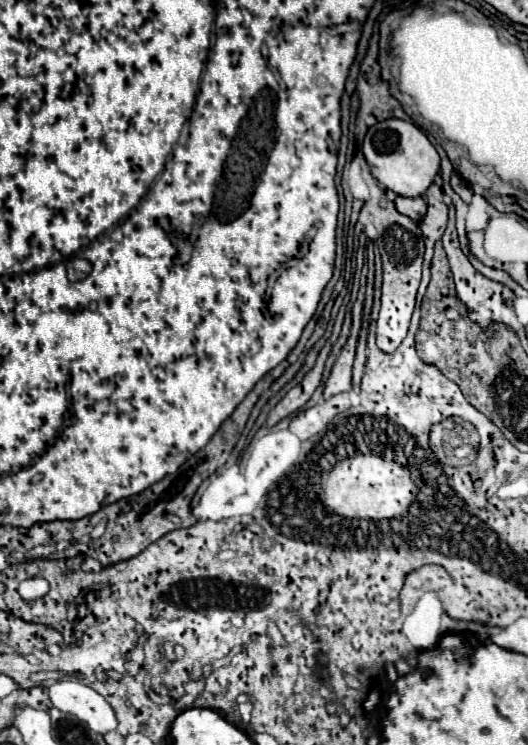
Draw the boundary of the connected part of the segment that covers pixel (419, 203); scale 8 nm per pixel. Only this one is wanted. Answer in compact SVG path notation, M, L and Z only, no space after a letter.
M395 197L395 209L401 213L401 215L407 215L411 219L415 219L417 223L423 219L423 215L427 213L427 205L421 197Z

